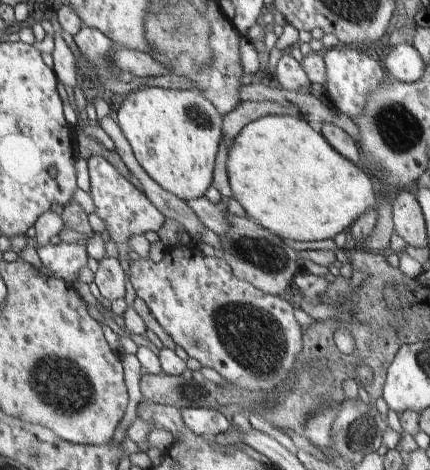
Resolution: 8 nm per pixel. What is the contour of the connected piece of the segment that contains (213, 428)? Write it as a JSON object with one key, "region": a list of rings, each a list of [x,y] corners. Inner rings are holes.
{"region":[[[183,408],[185,421],[190,423],[193,431],[199,432],[199,435],[208,435],[209,438],[215,438],[219,433],[225,433],[231,429],[233,423],[229,421],[217,408]]]}

